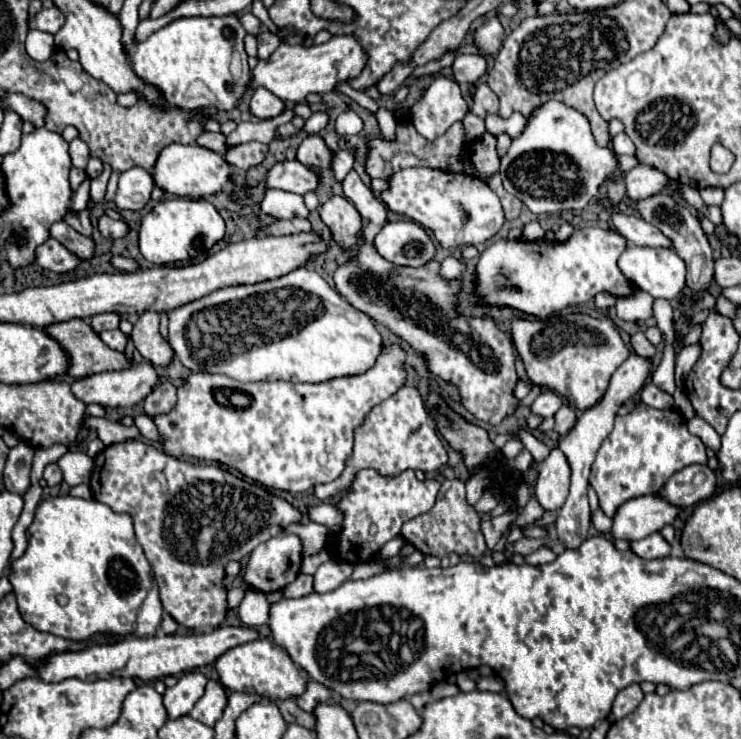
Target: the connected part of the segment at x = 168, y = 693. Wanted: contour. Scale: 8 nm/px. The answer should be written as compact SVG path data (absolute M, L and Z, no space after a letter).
M185 672L173 688L167 688L163 694L163 704L169 718L179 718L191 712L195 702L205 692L207 678L201 672Z

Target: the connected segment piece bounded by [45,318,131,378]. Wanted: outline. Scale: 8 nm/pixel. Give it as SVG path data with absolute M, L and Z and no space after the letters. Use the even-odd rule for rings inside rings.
M81 318L51 324L45 328L45 332L49 336L53 336L67 350L67 354L69 354L69 376L73 376L73 378L85 378L91 374L107 372L107 370L125 370L131 366L131 362L125 358L123 352L117 352L117 350L111 350L109 346L105 346L103 340L99 340L99 336L95 334L95 330L87 322L83 322Z

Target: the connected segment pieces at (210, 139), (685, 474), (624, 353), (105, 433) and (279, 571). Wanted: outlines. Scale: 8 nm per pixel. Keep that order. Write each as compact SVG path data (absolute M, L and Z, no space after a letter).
M203 132L203 134L199 134L199 138L197 138L197 144L199 146L205 146L205 148L209 148L209 150L213 150L213 152L225 152L227 148L225 148L225 136L223 134L211 134L211 132Z
M693 464L675 472L659 490L657 496L677 508L691 508L715 494L715 474L709 466Z
M567 314L547 320L513 318L511 332L517 352L525 362L527 376L535 384L545 384L549 390L563 396L577 410L587 410L603 398L611 374L629 356L629 348L607 316L591 318L585 314Z
M93 418L93 420L85 420L87 428L95 428L101 434L101 442L105 446L123 442L123 440L131 440L131 438L139 438L139 430L135 426L127 428L123 424L115 424L109 422L107 418Z
M281 532L279 536L259 544L245 566L243 582L259 592L283 590L291 584L301 568L303 546L299 536Z

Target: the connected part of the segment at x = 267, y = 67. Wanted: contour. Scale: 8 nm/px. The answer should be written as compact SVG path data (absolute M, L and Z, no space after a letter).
M333 36L329 42L319 46L281 44L267 60L257 62L257 66L251 70L247 88L267 88L283 102L299 104L305 102L305 96L311 92L327 94L335 88L337 82L357 76L363 70L365 62L367 56L353 36Z

